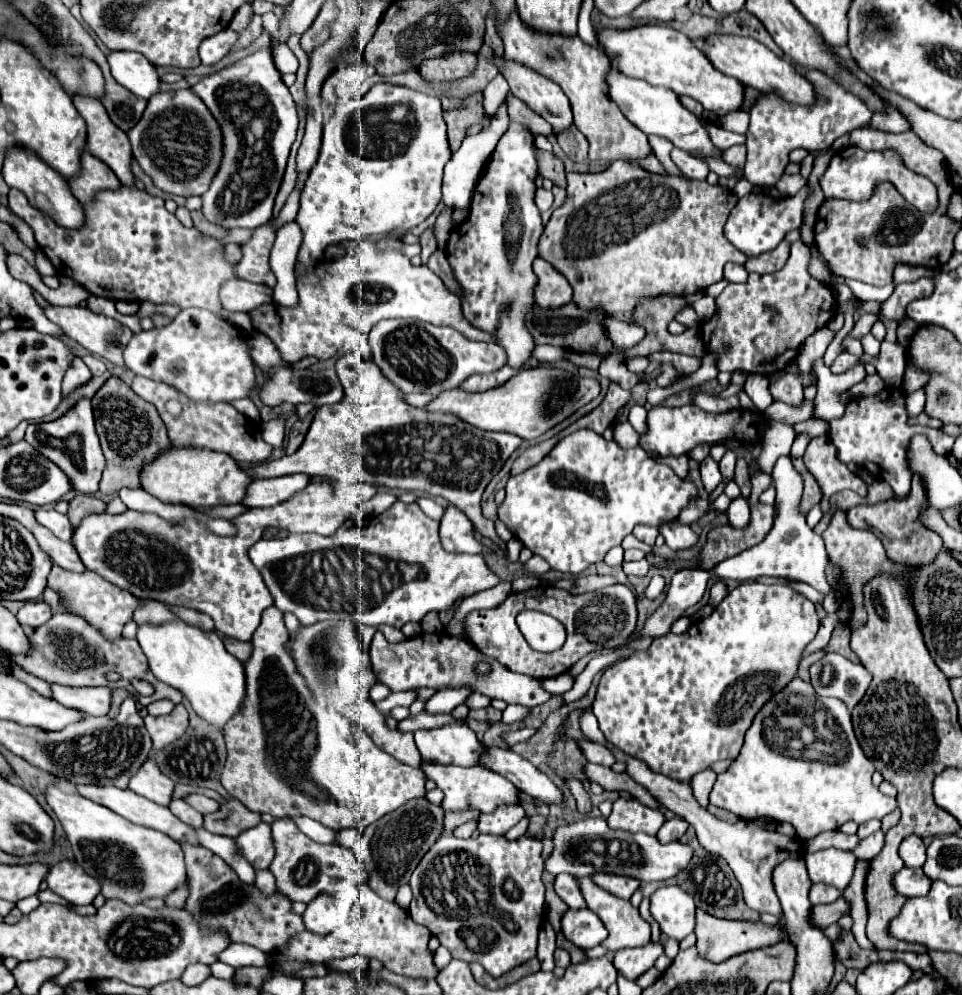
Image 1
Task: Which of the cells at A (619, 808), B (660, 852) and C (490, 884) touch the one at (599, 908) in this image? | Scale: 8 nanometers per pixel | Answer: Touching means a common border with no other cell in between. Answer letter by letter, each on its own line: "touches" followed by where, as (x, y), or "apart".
A: apart
B: touches (584, 875)
C: apart

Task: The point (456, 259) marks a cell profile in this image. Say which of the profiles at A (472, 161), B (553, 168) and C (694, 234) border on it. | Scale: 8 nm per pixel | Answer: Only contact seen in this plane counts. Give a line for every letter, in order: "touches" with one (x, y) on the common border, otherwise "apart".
A: touches (483, 164)
B: touches (537, 161)
C: touches (539, 240)

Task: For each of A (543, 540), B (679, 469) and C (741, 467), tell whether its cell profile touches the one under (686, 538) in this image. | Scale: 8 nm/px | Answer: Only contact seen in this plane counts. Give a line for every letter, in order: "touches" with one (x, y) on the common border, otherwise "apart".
A: touches (666, 520)
B: apart
C: apart

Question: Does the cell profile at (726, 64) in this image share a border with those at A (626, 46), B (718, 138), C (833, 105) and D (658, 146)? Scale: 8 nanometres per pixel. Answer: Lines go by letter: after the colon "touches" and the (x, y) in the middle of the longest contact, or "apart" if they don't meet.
A: touches (719, 70)
B: apart
C: touches (792, 101)
D: apart

